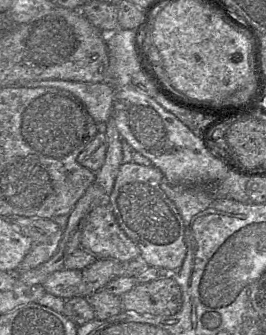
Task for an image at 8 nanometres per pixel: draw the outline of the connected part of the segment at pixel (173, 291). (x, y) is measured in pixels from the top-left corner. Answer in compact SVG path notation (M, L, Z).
M174 274L146 283L137 283L120 296L123 310L143 315L172 315L183 303L181 288Z

